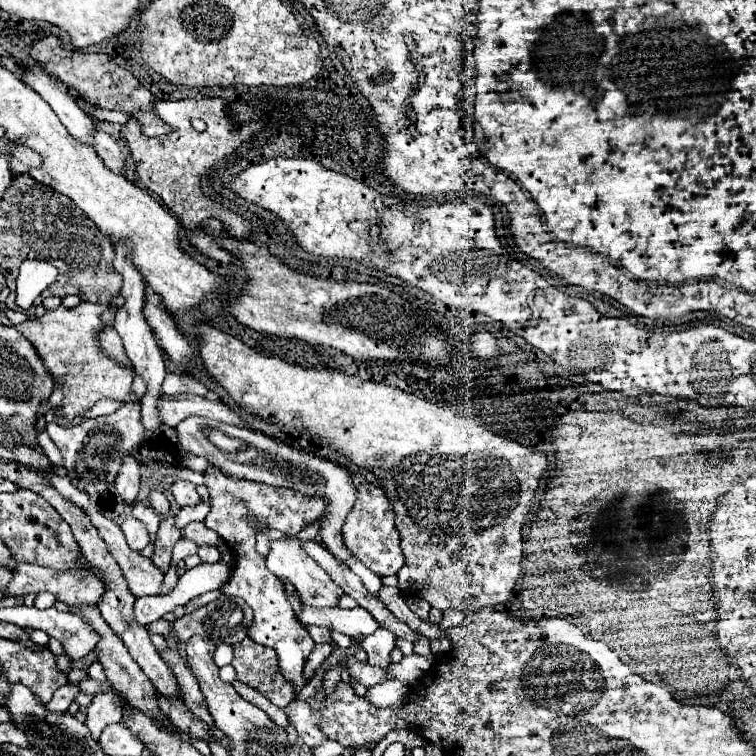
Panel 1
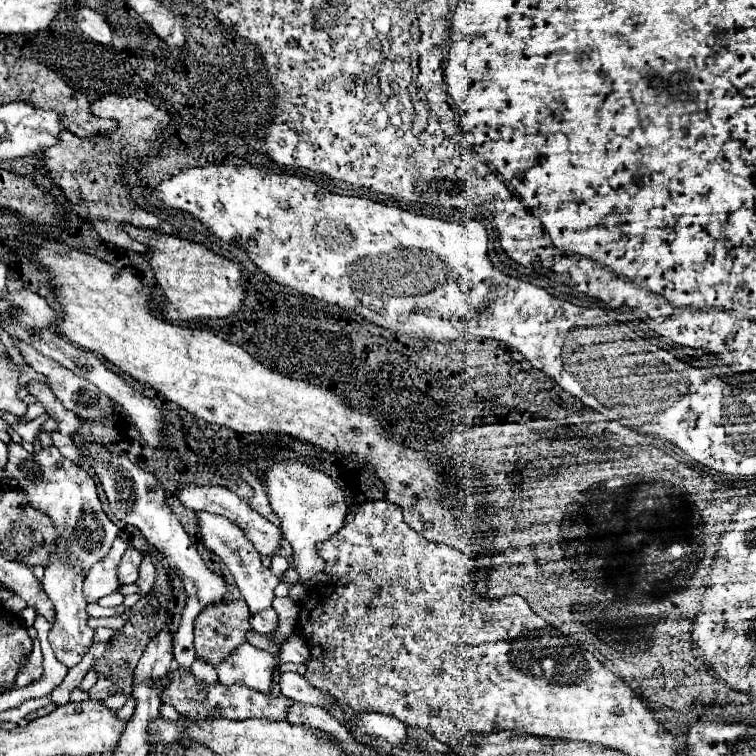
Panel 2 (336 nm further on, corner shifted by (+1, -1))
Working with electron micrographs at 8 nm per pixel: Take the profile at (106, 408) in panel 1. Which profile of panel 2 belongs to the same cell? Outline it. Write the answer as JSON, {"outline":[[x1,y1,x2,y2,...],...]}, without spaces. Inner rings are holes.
{"outline":[[45,413,25,424,13,424,11,426,24,441,33,444,34,438,37,431,40,429,40,426,49,418,49,415]]}

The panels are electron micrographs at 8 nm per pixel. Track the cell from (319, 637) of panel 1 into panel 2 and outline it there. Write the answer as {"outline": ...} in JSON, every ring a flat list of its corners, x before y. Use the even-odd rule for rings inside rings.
{"outline":[[268,608,266,612,260,612,258,616,252,616,250,618,250,624,256,632,260,634,268,634,268,632,274,632,276,630,276,624,278,624,278,618,276,618,276,612,272,608]]}

